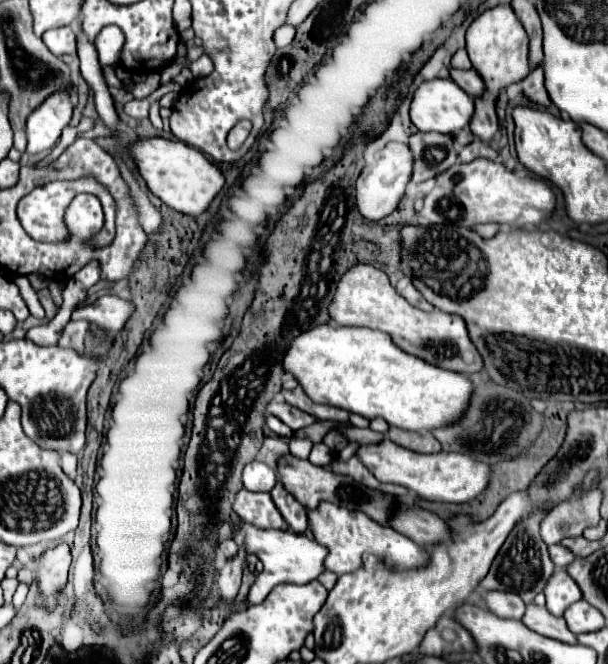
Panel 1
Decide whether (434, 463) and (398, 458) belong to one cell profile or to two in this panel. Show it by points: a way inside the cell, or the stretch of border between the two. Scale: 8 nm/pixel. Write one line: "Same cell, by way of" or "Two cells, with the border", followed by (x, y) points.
Same cell, by way of (416, 467)

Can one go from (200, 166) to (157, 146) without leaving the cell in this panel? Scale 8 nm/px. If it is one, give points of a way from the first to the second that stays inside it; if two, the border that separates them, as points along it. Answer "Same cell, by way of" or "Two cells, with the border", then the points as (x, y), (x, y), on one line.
Same cell, by way of (192, 168)

